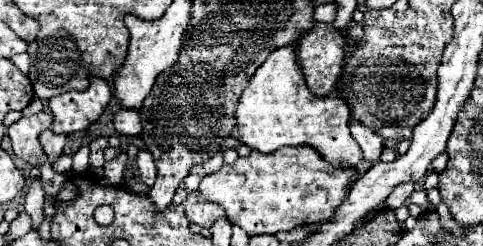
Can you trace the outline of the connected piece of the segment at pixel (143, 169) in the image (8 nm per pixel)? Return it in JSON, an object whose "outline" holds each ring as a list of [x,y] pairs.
{"outline":[[[138,151],[136,169],[138,169],[138,179],[146,183],[148,187],[156,181],[156,165],[154,165],[154,157],[150,151]]]}

